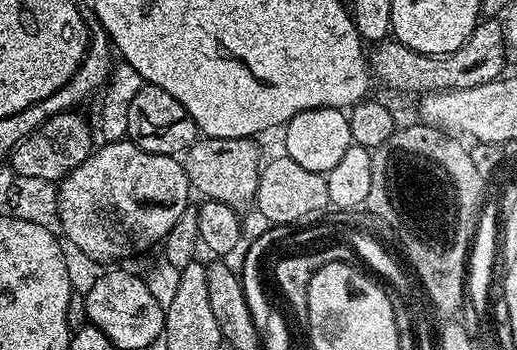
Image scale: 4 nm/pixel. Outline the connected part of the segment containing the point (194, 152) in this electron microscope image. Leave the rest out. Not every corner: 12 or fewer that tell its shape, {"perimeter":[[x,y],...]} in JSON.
{"perimeter":[[202,136],[185,150],[190,186],[238,211],[254,204],[256,140]]}

